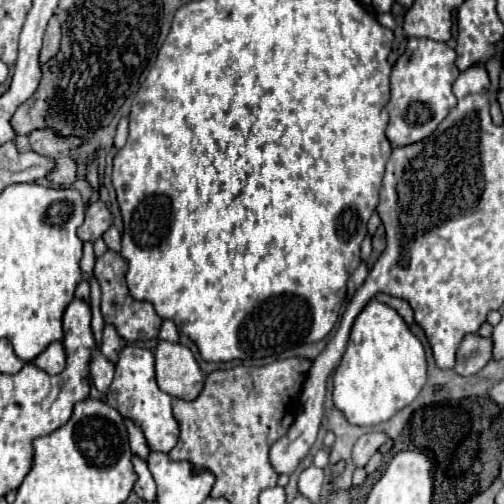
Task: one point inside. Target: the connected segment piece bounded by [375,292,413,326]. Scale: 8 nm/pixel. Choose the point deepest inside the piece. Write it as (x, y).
(403, 309)

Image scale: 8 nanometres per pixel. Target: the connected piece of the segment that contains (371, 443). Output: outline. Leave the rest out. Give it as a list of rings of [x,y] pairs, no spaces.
[[[369,432],[365,436],[361,436],[353,448],[353,460],[355,466],[365,466],[367,460],[389,440],[389,436],[385,432]]]

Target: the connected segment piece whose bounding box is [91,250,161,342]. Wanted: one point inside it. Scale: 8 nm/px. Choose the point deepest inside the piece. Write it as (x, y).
(135, 320)

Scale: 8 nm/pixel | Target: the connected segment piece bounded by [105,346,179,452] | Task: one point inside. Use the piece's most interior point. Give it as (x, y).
(134, 392)

